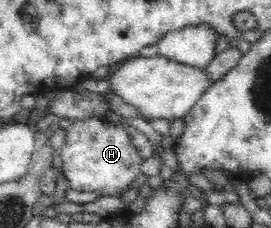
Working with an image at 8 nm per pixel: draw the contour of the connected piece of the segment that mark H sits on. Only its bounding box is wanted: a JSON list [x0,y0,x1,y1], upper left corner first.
[61,117,145,196]

